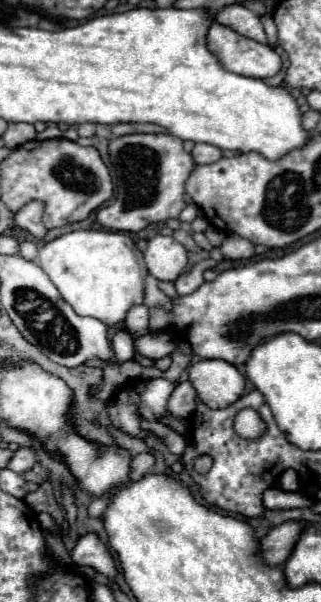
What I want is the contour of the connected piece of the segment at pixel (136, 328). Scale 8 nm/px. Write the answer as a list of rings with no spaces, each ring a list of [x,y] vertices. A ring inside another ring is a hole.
[[[132,305],[124,323],[128,323],[126,329],[130,331],[130,335],[134,339],[142,337],[144,333],[148,333],[148,307],[146,305]]]

